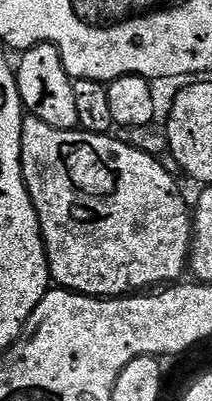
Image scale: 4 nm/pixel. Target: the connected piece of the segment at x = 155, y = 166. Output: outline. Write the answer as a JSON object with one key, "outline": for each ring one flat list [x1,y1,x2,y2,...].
{"outline":[[24,116,21,127,21,167,27,190,31,196,33,207,37,211,39,230,43,236,43,244,47,247,47,266,51,268,52,282,60,289,69,289,73,293,84,293,87,297,126,297,140,291,151,291,156,287,167,287,178,282,179,277,189,269,189,258,193,244,193,209,187,206,185,198,179,194,179,185,175,177,163,166,164,162,153,155,145,155,145,151,137,151,114,136,105,133,84,133,78,128,58,129,49,127,41,119]]}

